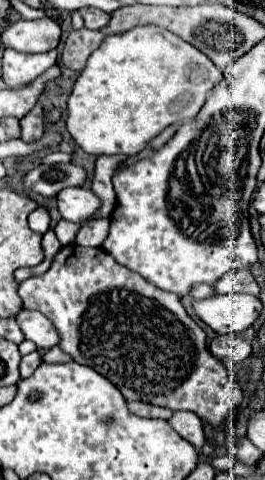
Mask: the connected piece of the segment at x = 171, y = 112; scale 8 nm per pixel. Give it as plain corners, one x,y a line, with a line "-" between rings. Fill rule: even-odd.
136,27
136,29
130,29
122,35
110,35
104,39
104,43
90,55
86,67
80,71
78,79
74,81
74,87
72,87
72,93
68,95
68,101
66,101
66,109
68,109
68,117
66,117
66,131
70,133
70,137
74,139
74,143
78,147
82,147
82,151
90,153
90,155
136,155
138,151
146,149
148,143
158,135
162,133
168,125
176,123
176,121
186,121
186,119
192,119
192,115
196,117
200,107
204,105
208,93
212,91
214,85
218,85
218,81
222,81
222,71
198,49
194,49
190,43
182,41
180,37
176,37
174,33
166,31
166,29
160,29
160,27

